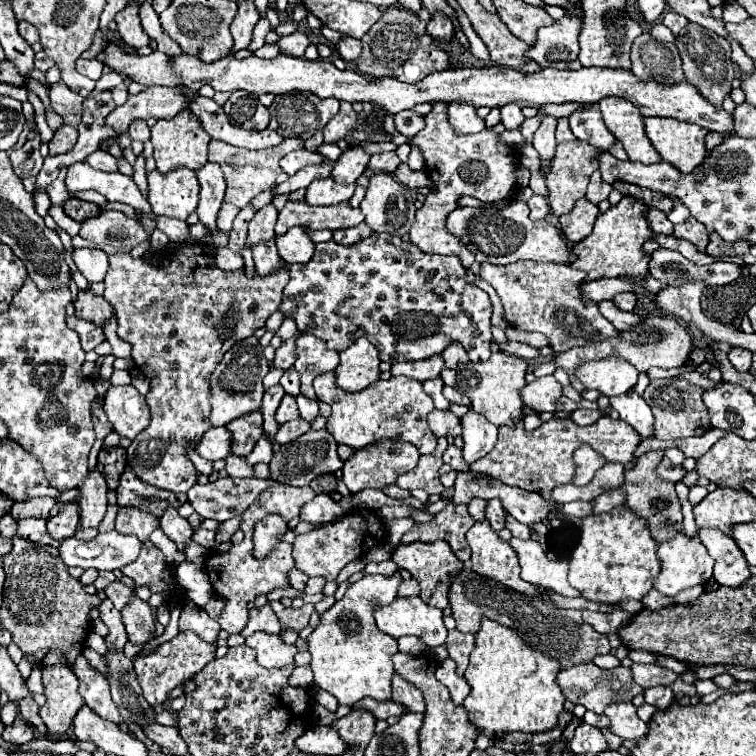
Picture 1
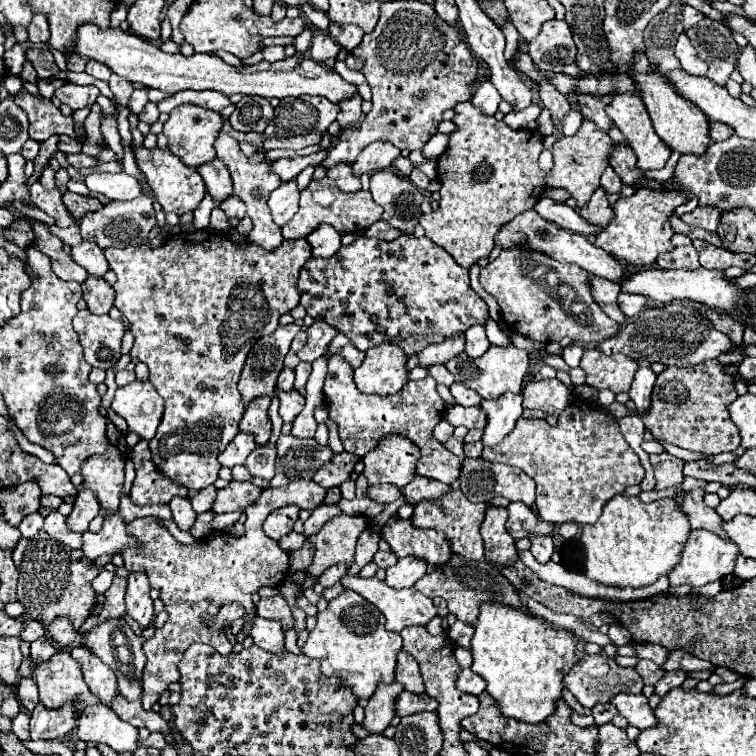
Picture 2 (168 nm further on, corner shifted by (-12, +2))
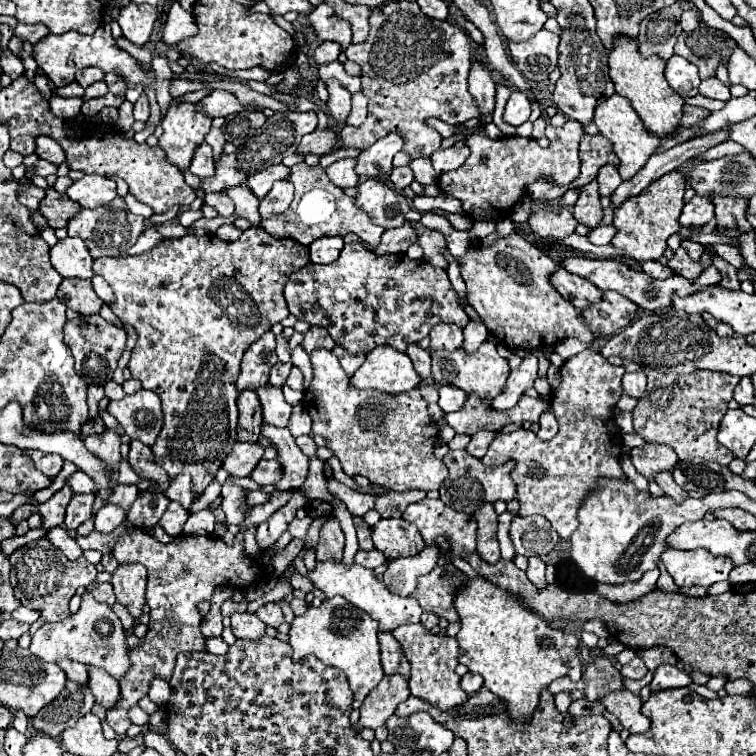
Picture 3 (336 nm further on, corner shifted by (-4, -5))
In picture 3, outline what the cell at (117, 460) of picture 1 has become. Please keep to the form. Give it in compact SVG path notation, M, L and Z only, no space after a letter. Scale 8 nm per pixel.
M96 416L94 419L88 419L81 428L81 435L83 437L94 435L94 434L102 434L106 430L106 426L104 426L104 422L102 422L102 418L100 416Z

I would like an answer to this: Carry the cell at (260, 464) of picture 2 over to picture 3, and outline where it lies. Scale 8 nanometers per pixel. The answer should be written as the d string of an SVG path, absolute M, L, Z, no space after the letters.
M260 460L260 464L252 470L250 478L256 484L274 484L280 478L280 464L276 464L276 460Z

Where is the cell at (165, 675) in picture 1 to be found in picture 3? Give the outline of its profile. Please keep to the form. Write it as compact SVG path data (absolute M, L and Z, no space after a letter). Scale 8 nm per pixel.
M274 490L270 494L270 500L266 504L250 506L244 518L244 524L240 532L234 538L234 544L228 546L222 538L218 536L178 536L170 544L162 544L146 530L138 528L132 530L130 534L124 534L118 538L112 556L118 560L118 564L128 564L128 562L140 562L148 568L148 594L146 594L146 604L150 606L150 630L148 634L140 640L140 646L130 650L130 660L132 668L128 670L128 676L120 682L120 704L118 708L112 708L106 712L106 722L116 734L126 734L130 728L130 718L128 710L140 702L148 694L150 682L154 678L164 678L170 680L172 668L176 662L176 654L182 650L194 650L194 652L204 652L206 650L206 638L202 636L200 626L203 617L198 612L198 602L210 602L212 594L218 586L230 582L236 588L252 588L264 578L268 578L268 570L254 558L250 558L244 552L244 532L248 528L256 528L264 520L268 520L278 508L282 508L292 496L292 490L278 492Z

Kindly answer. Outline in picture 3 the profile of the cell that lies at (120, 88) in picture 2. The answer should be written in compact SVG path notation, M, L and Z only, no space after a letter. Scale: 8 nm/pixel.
M106 74L106 82L108 82L108 92L112 92L116 96L122 96L128 88L128 84L124 84L124 80L120 80L120 76L116 76L116 74Z

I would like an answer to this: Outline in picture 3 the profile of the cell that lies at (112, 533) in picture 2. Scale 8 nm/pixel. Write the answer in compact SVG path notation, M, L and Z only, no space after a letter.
M104 504L94 516L96 532L112 532L122 522L124 522L124 512L116 504Z

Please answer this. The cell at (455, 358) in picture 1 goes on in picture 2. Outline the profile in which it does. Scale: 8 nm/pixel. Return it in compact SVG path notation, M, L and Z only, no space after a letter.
M474 325L472 329L468 329L466 333L466 353L470 357L480 357L486 349L490 347L490 341L484 333L484 325Z

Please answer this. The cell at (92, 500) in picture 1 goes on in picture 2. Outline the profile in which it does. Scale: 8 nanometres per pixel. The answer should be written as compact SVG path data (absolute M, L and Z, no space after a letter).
M108 443L108 449L100 455L88 457L82 465L82 477L86 489L94 491L102 509L116 511L124 485L124 457Z

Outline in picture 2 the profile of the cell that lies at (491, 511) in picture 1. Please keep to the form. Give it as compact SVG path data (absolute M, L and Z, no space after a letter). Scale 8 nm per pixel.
M510 503L508 513L510 513L510 517L506 521L506 529L514 539L532 537L532 535L552 535L554 533L556 525L540 521L540 515L534 509L528 509L526 505Z

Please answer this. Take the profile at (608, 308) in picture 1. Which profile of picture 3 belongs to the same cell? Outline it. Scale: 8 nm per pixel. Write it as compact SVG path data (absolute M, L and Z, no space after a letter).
M562 266L552 274L554 288L566 296L578 310L586 310L592 304L598 304L602 300L602 290L598 290L588 280L566 272Z

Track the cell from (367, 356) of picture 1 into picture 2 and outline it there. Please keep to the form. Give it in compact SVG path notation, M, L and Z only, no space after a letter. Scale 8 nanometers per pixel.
M382 343L374 345L366 351L364 363L354 371L354 383L364 393L374 395L394 395L408 383L408 369L406 369L408 355L394 343Z

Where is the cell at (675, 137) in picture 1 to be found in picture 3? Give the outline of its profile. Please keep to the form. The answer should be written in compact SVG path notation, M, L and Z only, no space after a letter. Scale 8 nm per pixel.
M620 38L620 40L616 40L616 44L610 52L608 66L610 66L610 78L616 86L616 92L630 100L632 108L638 112L638 116L642 118L642 122L650 134L654 134L658 138L666 138L666 136L672 136L678 132L680 118L684 114L684 98L678 96L676 92L672 92L672 88L668 86L668 82L664 78L664 66L666 66L664 60L660 60L658 56L644 60L638 54L636 40Z

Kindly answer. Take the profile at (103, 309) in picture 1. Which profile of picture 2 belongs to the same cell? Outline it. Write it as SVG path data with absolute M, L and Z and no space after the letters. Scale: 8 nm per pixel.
M88 275L82 283L82 297L94 315L106 315L114 305L114 289L100 277Z

